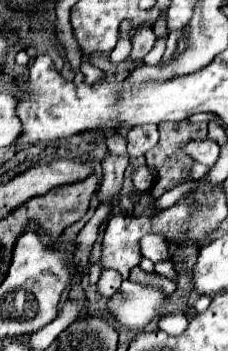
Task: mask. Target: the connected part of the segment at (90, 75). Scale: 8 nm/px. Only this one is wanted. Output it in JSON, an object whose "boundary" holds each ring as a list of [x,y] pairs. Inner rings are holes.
{"boundary":[[[82,58],[80,71],[84,75],[84,81],[91,86],[91,84],[95,84],[97,80],[101,80],[105,74],[99,70],[99,68],[95,68],[87,58]]]}

